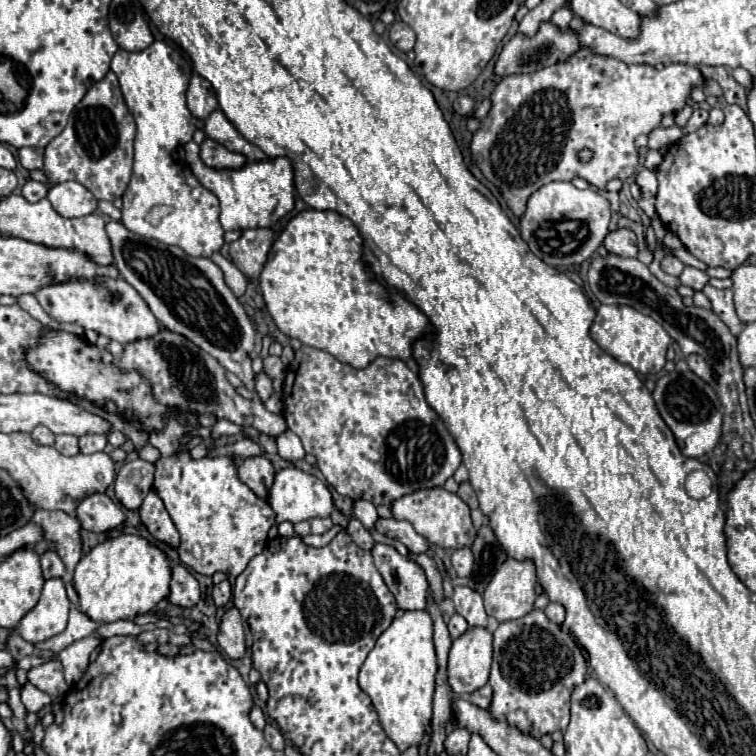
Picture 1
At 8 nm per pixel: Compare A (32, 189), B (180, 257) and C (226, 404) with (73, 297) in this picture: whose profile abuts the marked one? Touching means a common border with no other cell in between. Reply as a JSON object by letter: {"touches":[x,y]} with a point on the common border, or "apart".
{"A":"apart","B":{"touches":[142,298]},"C":{"touches":[143,338]}}

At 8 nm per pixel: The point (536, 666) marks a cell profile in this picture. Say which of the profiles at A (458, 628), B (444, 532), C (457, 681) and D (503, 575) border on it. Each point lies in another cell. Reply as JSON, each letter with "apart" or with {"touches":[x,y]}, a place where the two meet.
{"A":"apart","B":"apart","C":{"touches":[491,658]},"D":{"touches":[517,618]}}

